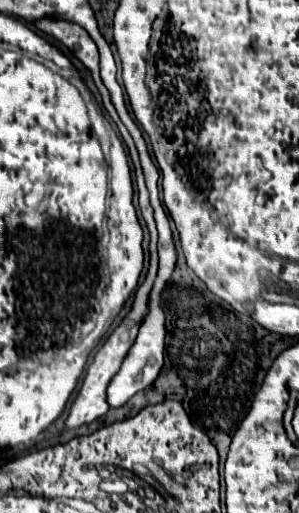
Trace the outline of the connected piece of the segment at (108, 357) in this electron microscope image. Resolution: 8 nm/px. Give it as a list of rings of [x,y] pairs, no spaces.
[[[118,121],[118,131],[120,131],[120,137],[124,139],[126,147],[128,147],[128,155],[132,159],[132,165],[134,165],[134,175],[136,175],[136,185],[138,185],[138,207],[140,207],[140,215],[142,219],[146,221],[146,227],[150,231],[150,245],[148,245],[148,251],[150,251],[150,267],[146,271],[146,279],[144,283],[136,289],[134,293],[134,301],[132,301],[132,309],[128,311],[128,315],[122,319],[122,323],[112,331],[112,335],[104,341],[104,345],[98,349],[98,353],[94,355],[94,361],[88,365],[86,369],[86,375],[84,375],[84,381],[80,385],[80,391],[76,395],[76,399],[72,401],[70,405],[70,411],[68,411],[68,419],[66,419],[66,427],[80,427],[80,425],[86,425],[86,423],[92,423],[96,421],[98,417],[102,417],[110,407],[106,403],[106,387],[108,387],[108,381],[112,375],[118,373],[128,349],[132,347],[134,339],[136,339],[136,333],[138,333],[138,327],[140,327],[140,319],[144,317],[144,311],[148,309],[148,293],[152,289],[152,283],[154,283],[154,277],[156,277],[156,271],[158,271],[158,253],[156,253],[156,241],[158,241],[158,231],[156,231],[156,223],[154,223],[154,217],[152,217],[152,207],[150,207],[149,193],[146,189],[146,183],[144,183],[144,175],[142,175],[142,167],[140,167],[140,161],[138,161],[138,153],[136,153],[136,147],[134,147],[134,141],[130,137],[130,133],[124,129],[124,125]]]

